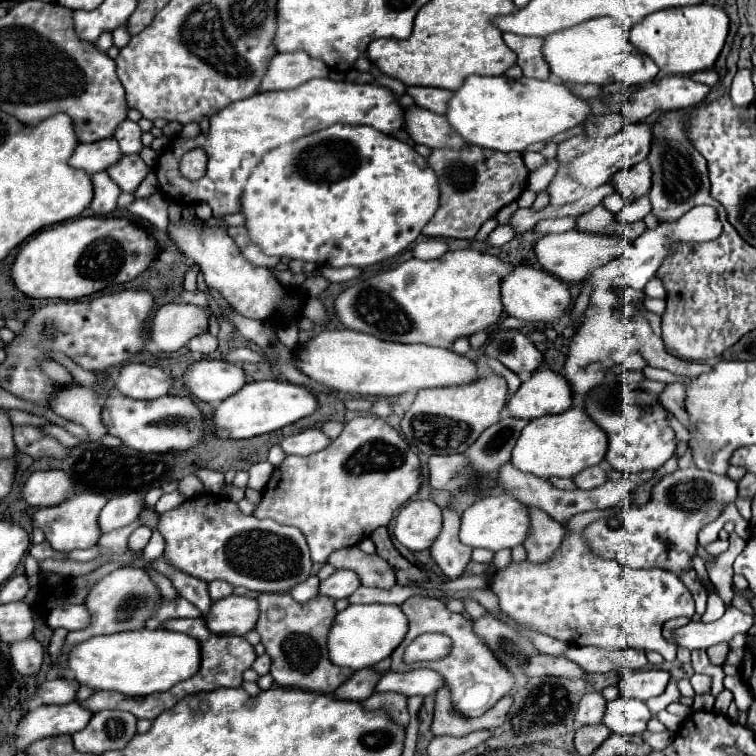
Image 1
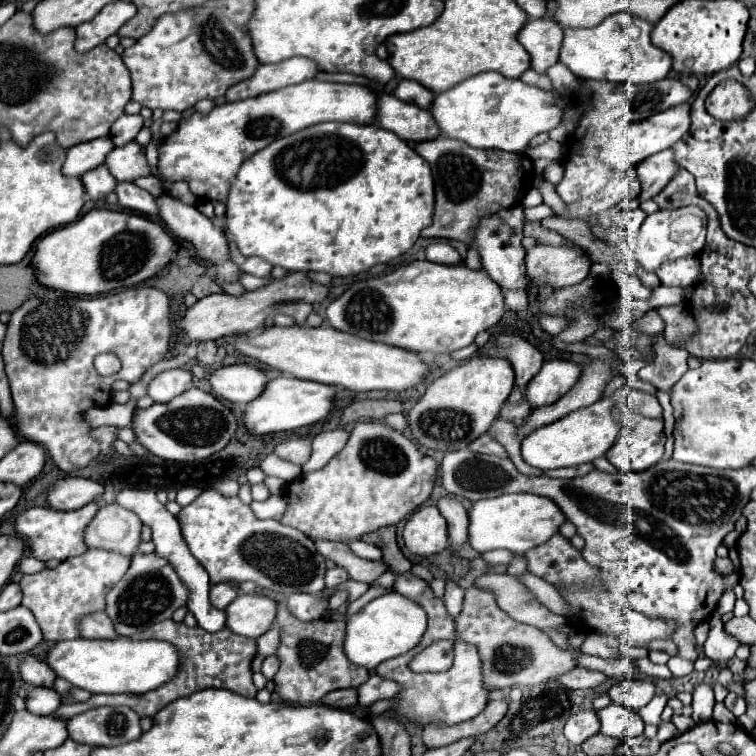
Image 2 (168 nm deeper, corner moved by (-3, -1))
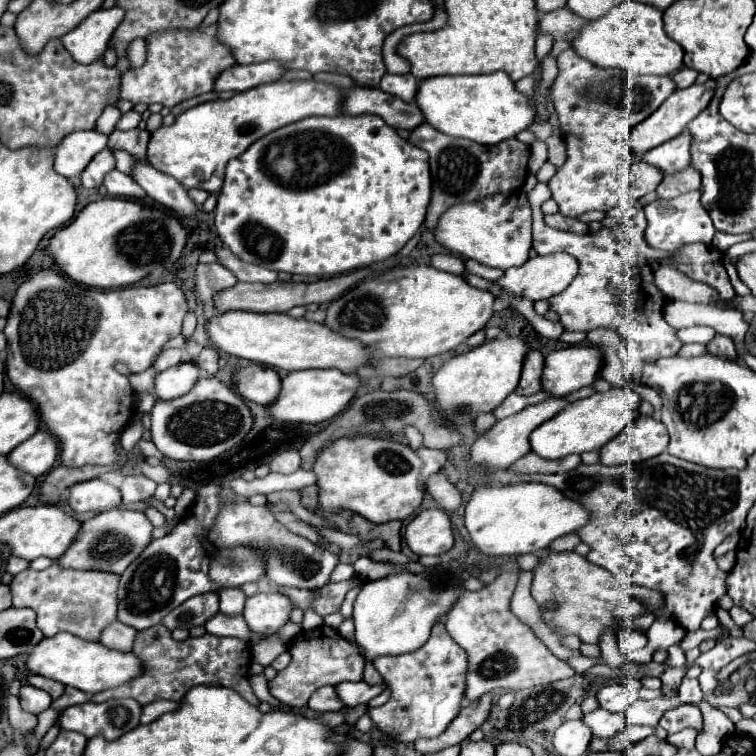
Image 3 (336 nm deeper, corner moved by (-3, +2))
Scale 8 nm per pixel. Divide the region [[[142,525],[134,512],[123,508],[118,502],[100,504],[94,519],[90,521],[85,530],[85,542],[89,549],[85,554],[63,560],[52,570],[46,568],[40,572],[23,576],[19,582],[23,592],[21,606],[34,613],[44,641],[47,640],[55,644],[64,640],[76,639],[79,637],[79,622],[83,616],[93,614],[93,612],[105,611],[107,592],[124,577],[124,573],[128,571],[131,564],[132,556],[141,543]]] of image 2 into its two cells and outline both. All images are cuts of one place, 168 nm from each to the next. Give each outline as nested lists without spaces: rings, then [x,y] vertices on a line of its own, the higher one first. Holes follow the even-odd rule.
[[[118,502],[100,504],[85,530],[87,548],[102,548],[132,557],[141,543],[142,522]]]
[[[89,548],[81,556],[61,561],[56,568],[24,575],[20,580],[23,592],[21,606],[28,608],[41,628],[44,641],[53,644],[79,637],[79,622],[83,616],[105,611],[105,596],[128,571],[132,557],[102,548]]]

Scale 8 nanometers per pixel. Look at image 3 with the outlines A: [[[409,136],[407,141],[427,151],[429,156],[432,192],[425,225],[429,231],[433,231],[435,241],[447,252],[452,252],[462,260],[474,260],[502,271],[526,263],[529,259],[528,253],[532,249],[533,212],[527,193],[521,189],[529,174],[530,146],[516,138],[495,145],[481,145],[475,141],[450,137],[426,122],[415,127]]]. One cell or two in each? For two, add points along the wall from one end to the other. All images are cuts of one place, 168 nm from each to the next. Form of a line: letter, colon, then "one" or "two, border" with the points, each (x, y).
A: two, border (520, 190), (495, 192), (477, 200), (459, 201), (451, 204), (437, 218), (433, 230)

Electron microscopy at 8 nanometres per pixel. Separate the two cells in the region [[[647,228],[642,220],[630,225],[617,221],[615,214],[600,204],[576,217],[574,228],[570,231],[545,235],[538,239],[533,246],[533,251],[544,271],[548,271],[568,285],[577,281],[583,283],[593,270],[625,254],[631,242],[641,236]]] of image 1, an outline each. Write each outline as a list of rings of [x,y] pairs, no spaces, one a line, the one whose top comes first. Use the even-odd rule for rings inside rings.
[[[600,204],[591,209],[591,211],[576,217],[574,228],[583,233],[617,236],[619,239],[631,243],[641,236],[648,227],[642,220],[630,225],[623,224],[617,221],[615,214]]]
[[[573,228],[564,233],[541,237],[534,244],[533,251],[544,271],[548,271],[549,274],[569,285],[577,281],[582,283],[586,281],[593,270],[603,267],[612,259],[625,254],[629,250],[630,244],[617,236],[583,233]]]

